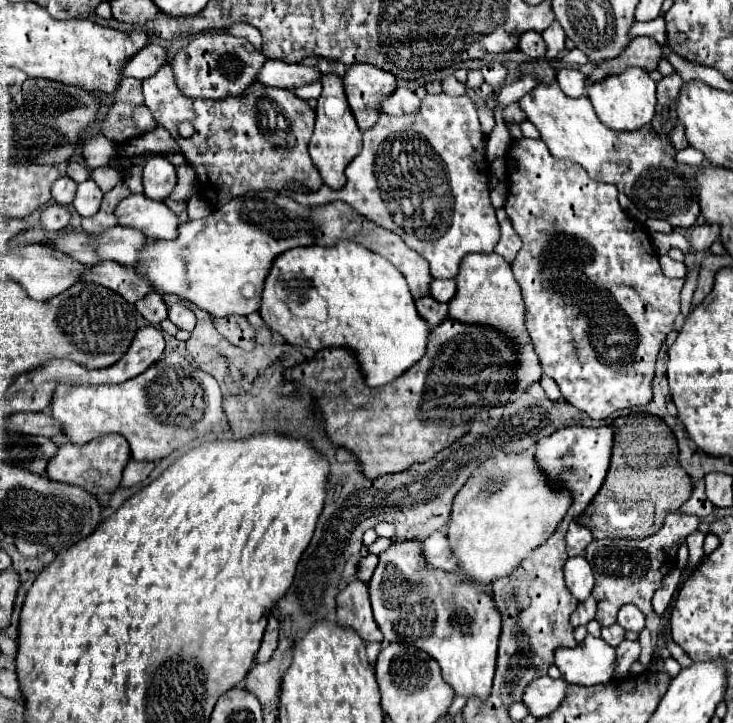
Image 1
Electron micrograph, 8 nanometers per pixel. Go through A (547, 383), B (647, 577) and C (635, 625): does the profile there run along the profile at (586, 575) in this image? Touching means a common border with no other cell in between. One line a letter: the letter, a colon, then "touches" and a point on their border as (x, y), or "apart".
A: apart
B: touches (592, 572)
C: apart

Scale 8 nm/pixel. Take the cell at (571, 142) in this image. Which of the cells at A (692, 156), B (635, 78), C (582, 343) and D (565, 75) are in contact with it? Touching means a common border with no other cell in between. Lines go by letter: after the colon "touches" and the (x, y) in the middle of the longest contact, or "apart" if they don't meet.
A: touches (683, 162)
B: touches (609, 126)
C: touches (580, 166)
D: touches (567, 94)

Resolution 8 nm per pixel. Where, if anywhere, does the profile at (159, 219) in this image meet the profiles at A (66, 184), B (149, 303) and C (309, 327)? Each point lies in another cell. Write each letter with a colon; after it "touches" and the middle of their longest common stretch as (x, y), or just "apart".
A: apart
B: apart
C: apart

